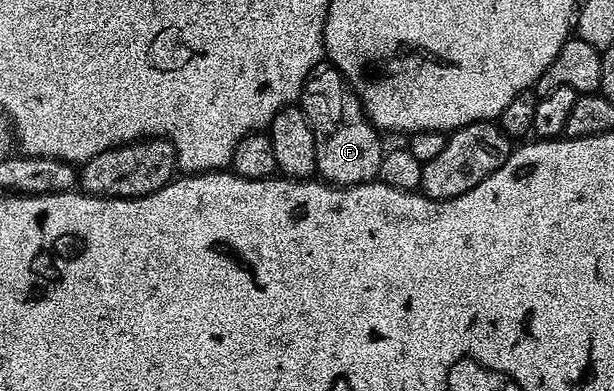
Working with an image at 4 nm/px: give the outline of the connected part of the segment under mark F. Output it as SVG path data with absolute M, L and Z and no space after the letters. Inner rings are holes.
M334 66L316 67L315 71L307 77L303 84L303 93L299 95L297 104L307 116L309 126L313 130L315 139L315 167L318 175L328 184L334 184L341 188L357 186L358 184L370 184L378 177L381 170L381 158L385 151L382 144L381 133L363 110L363 104L359 101L351 85Z

